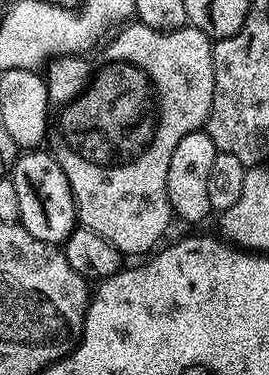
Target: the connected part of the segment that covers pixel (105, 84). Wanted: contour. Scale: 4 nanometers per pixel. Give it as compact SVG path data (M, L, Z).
M133 20L128 24L122 25L120 29L100 47L100 50L101 54L94 53L92 55L92 57L94 56L93 75L90 76L89 83L87 83L86 86L84 62L86 59L84 57L57 56L48 63L48 66L50 66L49 74L47 73L47 83L49 105L52 107L52 110L51 121L48 123L47 149L50 154L55 156L55 160L59 160L59 168L63 168L63 173L67 176L67 184L71 184L71 192L75 196L78 223L80 223L84 229L95 232L99 236L103 236L103 240L107 240L123 256L145 253L145 255L148 255L150 251L162 241L160 238L164 236L165 229L169 226L169 221L174 221L175 218L171 200L168 199L167 194L167 172L170 167L172 153L175 148L178 147L179 140L181 140L183 136L187 136L188 133L193 133L204 127L205 121L209 119L209 111L213 109L213 89L215 88L213 42L203 31L196 30L190 25L183 27L181 30L159 32L153 28L147 28L139 21Z

